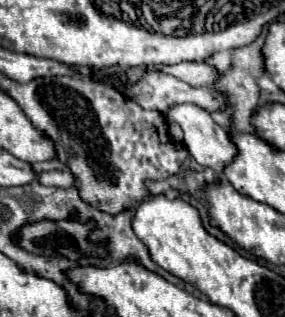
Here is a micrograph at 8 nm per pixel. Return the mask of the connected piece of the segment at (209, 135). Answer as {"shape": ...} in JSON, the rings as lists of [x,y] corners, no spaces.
{"shape":[[[180,103],[180,105],[168,107],[162,115],[166,117],[168,123],[176,121],[182,127],[182,131],[184,131],[184,145],[190,151],[190,155],[202,167],[210,167],[210,169],[222,173],[222,167],[228,165],[234,159],[234,155],[236,155],[234,143],[230,141],[228,133],[218,123],[214,123],[214,119],[210,117],[208,111],[204,111],[204,109],[200,109],[198,105],[192,105],[192,103]]]}

